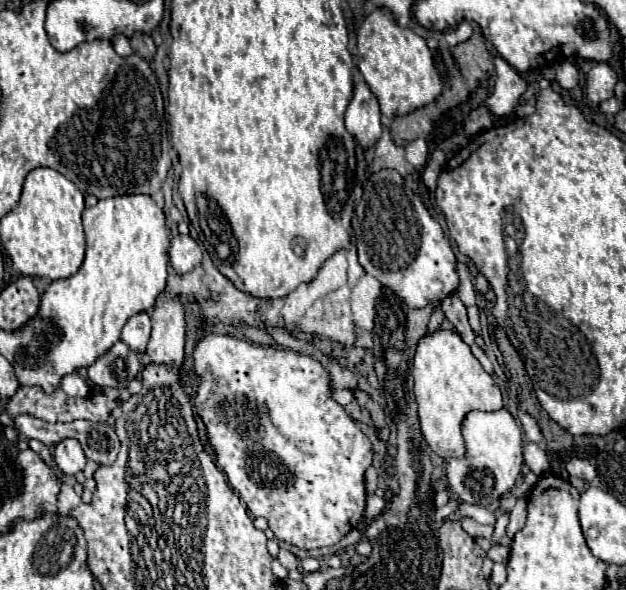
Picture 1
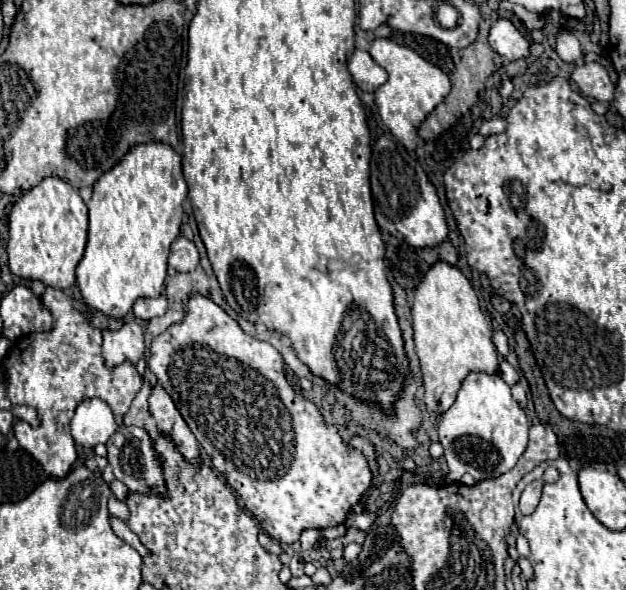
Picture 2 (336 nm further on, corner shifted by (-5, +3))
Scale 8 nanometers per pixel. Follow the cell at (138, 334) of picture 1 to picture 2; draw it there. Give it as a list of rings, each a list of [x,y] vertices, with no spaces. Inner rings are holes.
[[[160,295],[156,299],[150,299],[150,297],[144,297],[144,299],[138,299],[132,307],[134,315],[138,319],[152,319],[152,317],[158,317],[158,315],[164,315],[166,313],[166,297]]]

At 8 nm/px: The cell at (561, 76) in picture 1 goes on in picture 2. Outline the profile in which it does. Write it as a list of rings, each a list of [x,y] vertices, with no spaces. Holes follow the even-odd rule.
[[[560,29],[556,35],[556,53],[562,57],[566,63],[576,63],[582,57],[580,43],[576,35],[570,29]]]

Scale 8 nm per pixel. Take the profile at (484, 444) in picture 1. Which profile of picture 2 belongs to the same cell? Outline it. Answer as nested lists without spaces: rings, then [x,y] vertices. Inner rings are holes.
[[[472,371],[462,381],[454,405],[442,413],[438,433],[450,469],[446,481],[460,481],[464,473],[482,481],[498,477],[518,463],[528,445],[528,419],[520,405],[512,399],[510,387],[498,373],[486,375]]]

